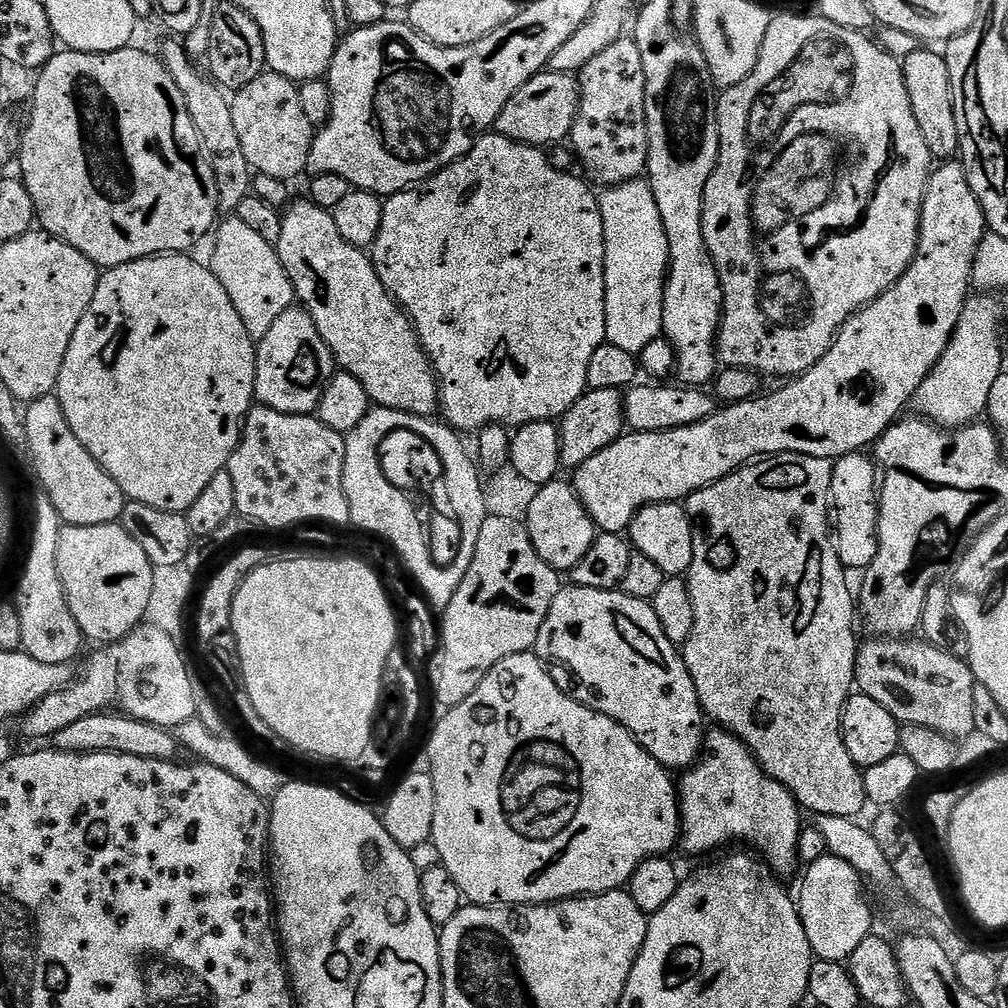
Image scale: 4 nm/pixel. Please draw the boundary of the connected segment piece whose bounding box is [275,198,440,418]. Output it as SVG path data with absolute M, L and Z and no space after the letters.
M303 199L296 205L293 203L283 213L281 238L275 242L278 258L296 291L296 300L314 318L314 326L318 326L322 342L326 342L332 351L333 361L343 371L358 378L358 382L362 382L373 405L415 416L435 417L440 407L438 377L416 337L416 329L412 327L407 312L392 299L386 286L382 286L371 255L366 254L365 249L355 248L346 242L346 238L342 238L342 234L338 234L338 226L331 211L318 207L311 199Z

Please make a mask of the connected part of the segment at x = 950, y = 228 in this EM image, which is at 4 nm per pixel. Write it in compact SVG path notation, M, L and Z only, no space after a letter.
M944 162L933 171L928 177L928 188L924 192L924 205L920 211L920 237L918 238L918 246L916 247L916 256L912 259L912 264L902 274L902 278L898 282L894 282L894 286L890 286L890 290L886 290L874 302L870 302L859 312L855 312L848 321L845 322L840 333L836 336L836 343L832 349L823 356L818 363L808 372L789 379L785 388L780 388L777 392L772 392L769 396L765 394L757 395L750 400L743 400L737 404L717 407L715 412L710 414L710 418L706 418L702 422L694 422L690 426L682 426L681 428L671 428L665 432L633 432L621 434L618 439L610 446L606 446L606 450L598 450L598 454L594 454L594 458L586 458L586 462L582 462L580 468L575 469L574 475L571 477L570 483L576 489L578 498L582 502L582 506L586 506L586 510L590 514L592 521L596 523L600 532L618 532L623 533L625 530L631 529L632 519L640 513L641 508L646 504L671 504L673 502L687 501L693 492L702 490L706 486L710 486L714 482L718 482L722 478L726 478L731 472L738 468L743 468L745 464L755 461L757 458L767 458L770 456L780 456L783 452L797 452L798 454L806 454L814 458L822 458L823 460L837 461L841 456L850 455L852 453L863 453L867 444L868 447L875 445L880 435L891 428L897 420L901 419L904 407L909 407L910 401L915 397L916 392L922 386L922 382L930 374L930 370L934 370L936 363L942 358L942 354L946 350L946 346L952 341L954 330L960 321L960 315L964 309L964 304L970 298L970 289L973 287L973 268L975 266L975 254L979 248L979 244L983 242L986 233L986 221L984 211L978 202L978 198L974 194L974 190L968 181L968 175L964 173L963 163L960 162Z

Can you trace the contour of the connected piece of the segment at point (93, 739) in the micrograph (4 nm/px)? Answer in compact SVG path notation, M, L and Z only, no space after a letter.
M114 712L96 713L83 716L65 730L52 737L53 747L62 752L112 752L130 754L132 757L144 757L151 760L171 760L180 751L177 737L167 729L142 722L127 714L114 715Z

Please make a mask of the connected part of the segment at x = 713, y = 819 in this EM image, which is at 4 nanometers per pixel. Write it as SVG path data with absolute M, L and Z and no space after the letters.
M723 730L709 731L704 737L702 751L698 759L683 773L678 780L680 797L680 838L679 847L685 848L692 856L700 856L703 852L712 852L731 840L741 840L749 849L758 853L777 877L792 876L801 867L798 858L798 834L802 827L802 809L796 800L774 778L770 778L760 769L760 763L752 757L752 752L737 736Z

